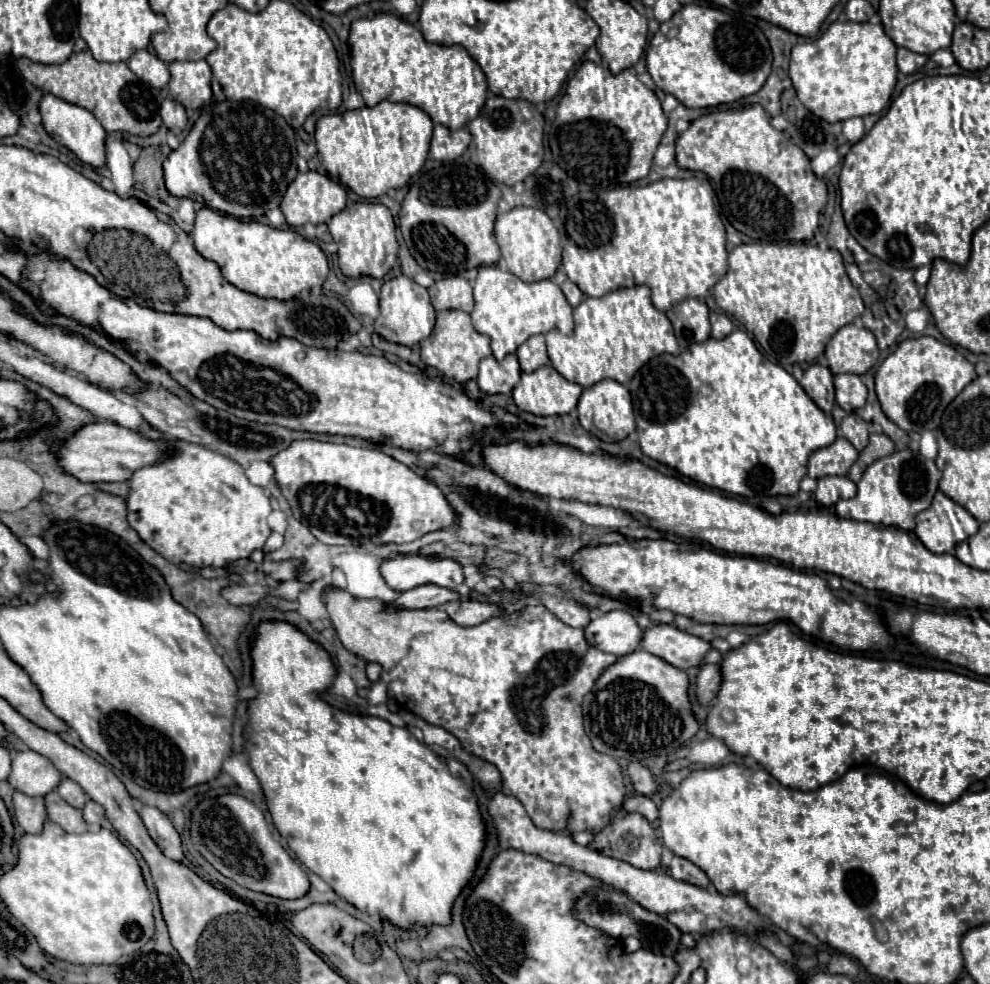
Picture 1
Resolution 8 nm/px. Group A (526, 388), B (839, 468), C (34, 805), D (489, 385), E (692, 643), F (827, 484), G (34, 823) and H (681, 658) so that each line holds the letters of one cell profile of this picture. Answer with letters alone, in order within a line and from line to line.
A
B
C G
D
E H
F

